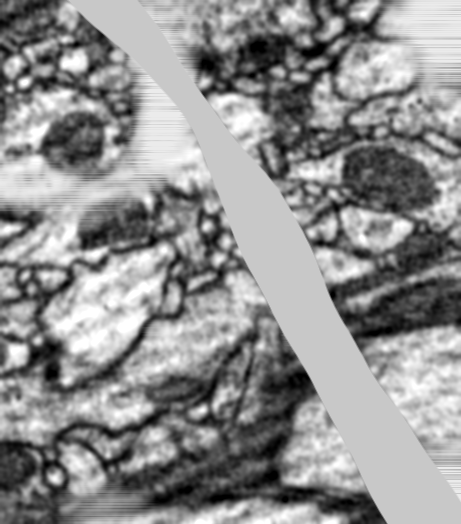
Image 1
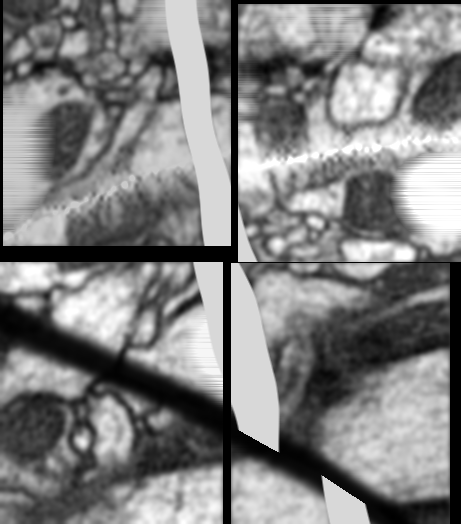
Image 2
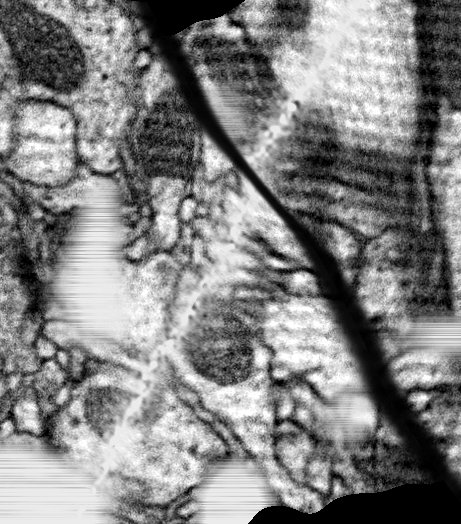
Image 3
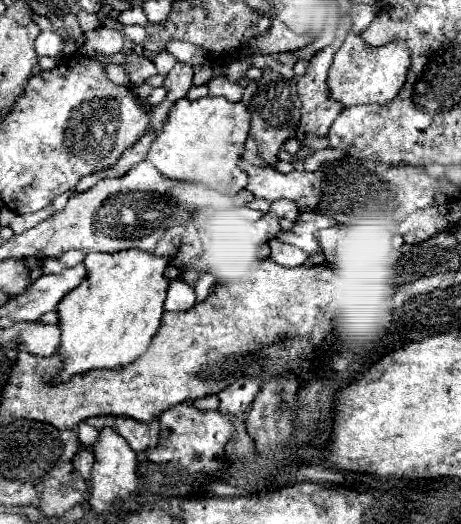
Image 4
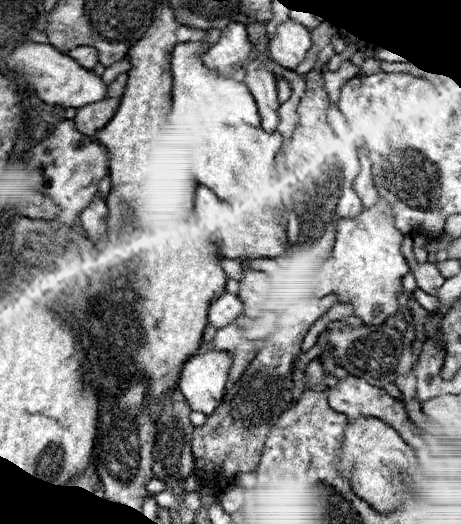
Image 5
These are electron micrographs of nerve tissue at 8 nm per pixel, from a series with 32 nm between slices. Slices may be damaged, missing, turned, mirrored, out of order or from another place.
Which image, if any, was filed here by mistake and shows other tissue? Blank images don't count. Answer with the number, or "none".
none

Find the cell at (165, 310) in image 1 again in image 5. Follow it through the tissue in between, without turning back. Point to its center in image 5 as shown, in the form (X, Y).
(207, 207)

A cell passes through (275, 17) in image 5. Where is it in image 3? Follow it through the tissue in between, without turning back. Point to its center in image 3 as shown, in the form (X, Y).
(319, 475)

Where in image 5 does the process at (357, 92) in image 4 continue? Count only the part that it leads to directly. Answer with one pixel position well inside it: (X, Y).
(384, 465)

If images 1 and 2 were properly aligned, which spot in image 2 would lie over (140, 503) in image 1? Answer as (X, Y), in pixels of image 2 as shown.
(167, 459)

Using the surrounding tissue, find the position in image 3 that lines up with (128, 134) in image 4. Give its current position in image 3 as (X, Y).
(122, 379)

